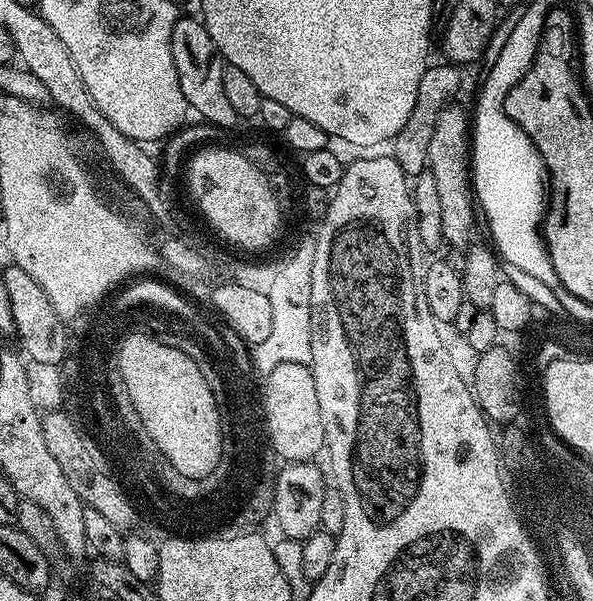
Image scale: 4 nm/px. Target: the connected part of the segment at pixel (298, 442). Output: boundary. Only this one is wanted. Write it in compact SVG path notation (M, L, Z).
M283 362L263 376L259 401L264 431L272 434L286 462L309 462L322 455L325 447L323 418L319 414L319 394L315 394L312 367L299 362Z

